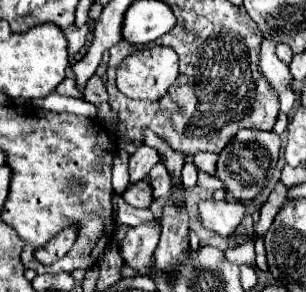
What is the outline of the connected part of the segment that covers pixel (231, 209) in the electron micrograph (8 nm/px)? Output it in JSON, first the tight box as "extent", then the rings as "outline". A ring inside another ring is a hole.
{"extent":[198,200,246,238],"outline":[[[208,200],[208,202],[200,202],[198,212],[204,228],[228,238],[242,224],[246,206],[240,200],[222,200],[222,202]]]}

